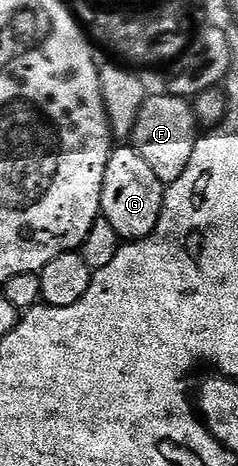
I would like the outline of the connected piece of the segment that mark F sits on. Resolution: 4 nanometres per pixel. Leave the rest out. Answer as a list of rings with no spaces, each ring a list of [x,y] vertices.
[[[163,93],[149,94],[148,100],[138,113],[138,121],[130,139],[137,151],[140,151],[146,161],[150,161],[161,180],[177,179],[190,165],[194,157],[196,140],[198,138],[198,115],[193,104],[187,98]]]

